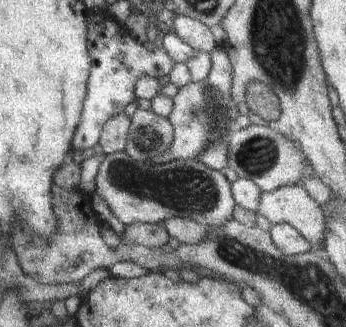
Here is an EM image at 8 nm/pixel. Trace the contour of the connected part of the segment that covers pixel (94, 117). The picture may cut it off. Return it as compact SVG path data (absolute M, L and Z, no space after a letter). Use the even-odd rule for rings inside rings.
M86 10L88 18L87 48L91 60L86 98L82 106L80 122L70 140L72 148L85 149L99 143L101 130L112 116L124 113L124 108L135 102L134 88L142 76L160 78L168 76L174 68L174 60L162 48L147 50L143 44L136 42L123 25L117 24L104 10Z

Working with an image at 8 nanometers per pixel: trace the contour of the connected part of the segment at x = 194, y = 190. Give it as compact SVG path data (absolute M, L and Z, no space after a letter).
M126 151L105 155L99 165L95 191L109 210L124 224L160 223L170 218L186 218L202 226L222 226L233 219L235 200L231 183L221 171L215 171L196 159L173 160L164 164L136 162Z

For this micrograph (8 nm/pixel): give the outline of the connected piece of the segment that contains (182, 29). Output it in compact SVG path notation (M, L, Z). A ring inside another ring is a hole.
M176 16L171 23L172 31L180 40L189 44L195 51L211 53L217 46L210 27L189 16Z

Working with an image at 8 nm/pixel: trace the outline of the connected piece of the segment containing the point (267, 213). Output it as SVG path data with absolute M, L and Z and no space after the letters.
M299 183L296 185L283 186L273 191L262 191L260 204L257 210L272 225L278 223L290 224L310 243L312 252L322 254L321 245L325 242L326 222L322 207L304 190Z

